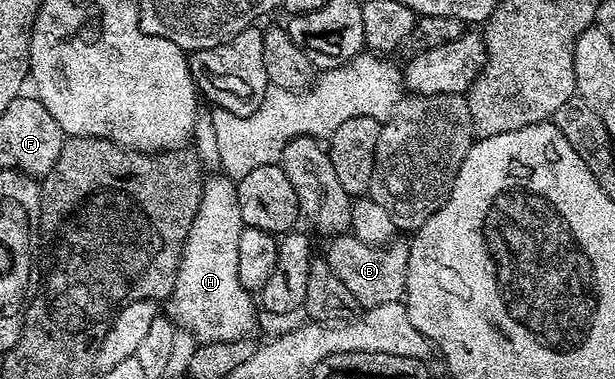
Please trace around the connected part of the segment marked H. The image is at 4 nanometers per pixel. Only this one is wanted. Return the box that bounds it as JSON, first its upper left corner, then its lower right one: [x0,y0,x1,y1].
[167,177,258,344]

